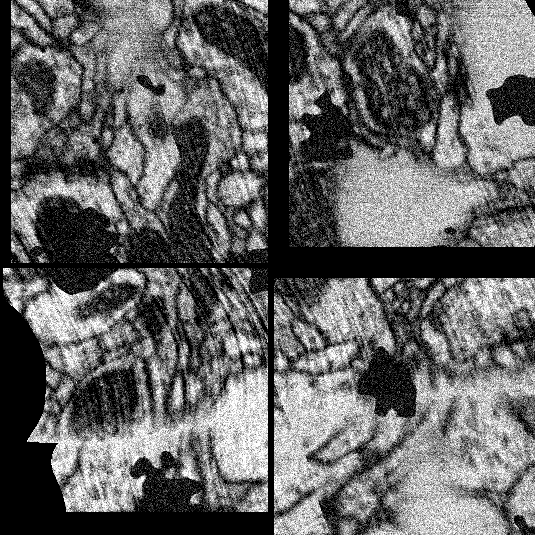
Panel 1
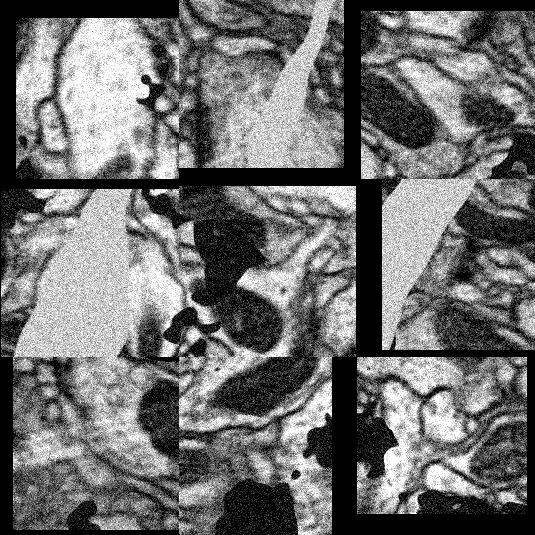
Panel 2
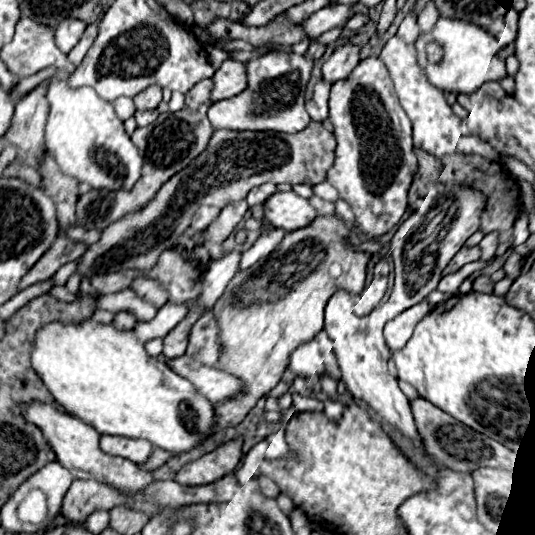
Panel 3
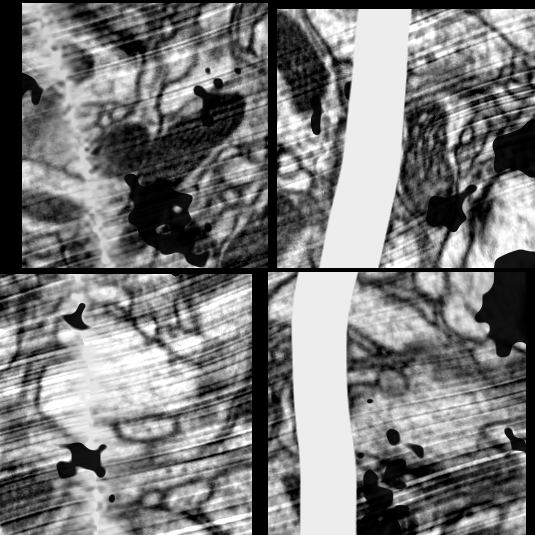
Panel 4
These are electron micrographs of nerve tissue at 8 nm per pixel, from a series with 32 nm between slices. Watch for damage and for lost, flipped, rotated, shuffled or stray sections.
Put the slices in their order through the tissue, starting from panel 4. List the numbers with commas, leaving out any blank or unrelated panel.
4, 1, 2, 3

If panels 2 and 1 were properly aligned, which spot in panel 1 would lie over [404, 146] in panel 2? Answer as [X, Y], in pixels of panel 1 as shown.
[209, 146]

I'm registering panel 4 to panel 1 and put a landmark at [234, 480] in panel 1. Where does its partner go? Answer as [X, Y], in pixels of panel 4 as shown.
[45, 412]

